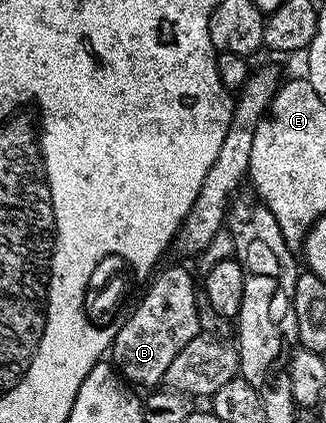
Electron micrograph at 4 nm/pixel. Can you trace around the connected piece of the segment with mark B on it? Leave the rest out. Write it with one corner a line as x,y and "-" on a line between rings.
163,268
156,273
136,301
119,334
115,334
111,349
113,367
130,385
142,384
145,390
156,389
164,381
167,368
178,357
183,346
197,338
201,332
197,313
199,288
193,285
192,274
185,268

